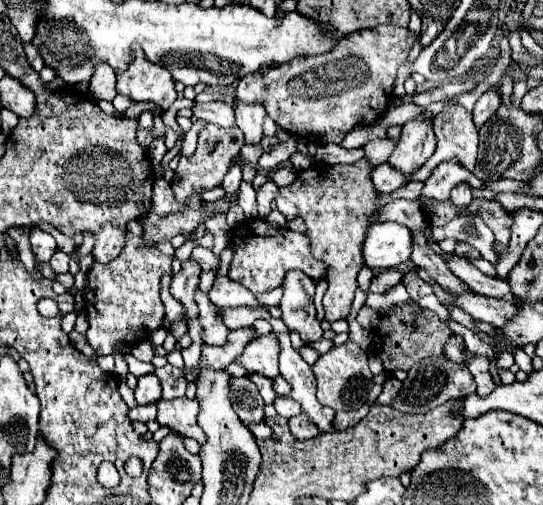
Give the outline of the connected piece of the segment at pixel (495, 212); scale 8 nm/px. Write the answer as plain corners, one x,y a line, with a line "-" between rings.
474,199
472,207
478,211
478,215
482,215
484,223
492,229
492,233
496,235
494,241
494,253
496,251
506,251
506,243
510,241
510,223
514,219
514,215
502,207
502,203
498,201
488,201
488,199

